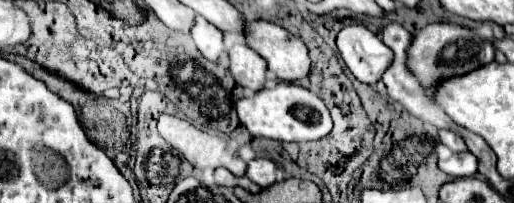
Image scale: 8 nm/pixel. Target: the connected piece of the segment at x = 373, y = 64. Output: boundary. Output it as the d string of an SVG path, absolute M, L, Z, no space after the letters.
M361 24L345 26L337 34L337 48L353 76L365 84L379 82L393 62L391 48L387 48L375 32Z

